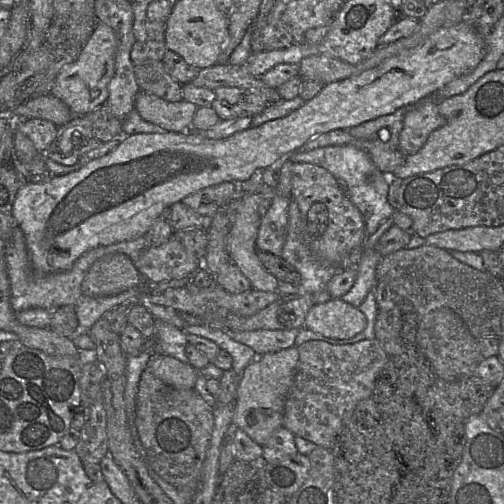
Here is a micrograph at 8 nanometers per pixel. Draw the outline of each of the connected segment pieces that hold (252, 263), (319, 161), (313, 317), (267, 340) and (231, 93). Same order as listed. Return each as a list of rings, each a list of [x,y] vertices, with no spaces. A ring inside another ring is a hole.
[[[257,193],[237,195],[235,199],[235,214],[228,234],[228,253],[230,261],[247,277],[253,289],[265,292],[277,292],[278,280],[268,273],[256,255],[256,238],[261,221],[258,212],[259,205],[267,196]]]
[[[353,145],[327,146],[291,154],[287,160],[293,161],[293,164],[308,163],[328,170],[341,183],[350,201],[362,214],[367,236],[376,233],[380,225],[394,215],[395,210],[388,201],[390,177],[375,166],[366,151]]]
[[[332,298],[314,304],[308,311],[304,327],[328,338],[345,340],[365,329],[366,317],[358,307]]]
[[[299,329],[290,330],[246,330],[228,332],[233,340],[249,346],[263,356],[267,353],[294,347]]]
[[[220,87],[214,89],[216,98],[211,107],[221,120],[238,117],[253,117],[264,111],[269,105],[259,95],[238,87]]]

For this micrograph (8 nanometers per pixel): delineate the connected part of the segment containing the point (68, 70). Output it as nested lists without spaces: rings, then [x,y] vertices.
[[[98,23],[78,58],[64,66],[54,78],[49,94],[59,98],[75,117],[90,114],[104,105],[109,97],[109,84],[115,73],[118,39],[115,31]]]

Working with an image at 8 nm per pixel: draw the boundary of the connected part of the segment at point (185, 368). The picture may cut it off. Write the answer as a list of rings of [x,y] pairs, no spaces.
[[[152,355],[148,366],[158,379],[178,389],[194,389],[196,380],[201,374],[200,369],[172,356]]]

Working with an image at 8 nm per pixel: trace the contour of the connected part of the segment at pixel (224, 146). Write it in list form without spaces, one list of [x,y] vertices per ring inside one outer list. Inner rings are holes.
[[[463,20],[456,25],[436,30],[431,35],[429,35],[429,37],[419,47],[391,57],[372,69],[364,71],[356,76],[324,85],[315,97],[306,101],[300,108],[293,111],[292,113],[282,118],[265,122],[258,127],[249,127],[246,130],[234,133],[233,135],[225,139],[208,139],[200,135],[198,132],[191,130],[186,130],[182,132],[163,131],[158,133],[123,135],[120,138],[118,146],[114,150],[101,158],[97,158],[88,162],[79,170],[64,175],[54,175],[49,181],[43,183],[28,182],[19,189],[13,205],[12,215],[15,218],[18,227],[24,234],[33,268],[39,274],[50,274],[54,272],[65,271],[70,269],[74,262],[88,250],[99,246],[108,246],[118,242],[130,241],[139,238],[147,234],[147,232],[153,226],[154,222],[164,210],[170,208],[173,204],[177,202],[182,202],[185,197],[194,194],[200,190],[203,190],[207,187],[218,185],[223,182],[243,184],[253,179],[260,171],[270,168],[284,154],[294,153],[310,139],[320,134],[338,129],[348,130],[359,124],[362,124],[369,120],[373,120],[377,117],[391,114],[396,110],[400,109],[401,107],[411,106],[433,95],[435,92],[446,86],[454,79],[471,72],[480,63],[480,61],[484,57],[484,54],[485,38],[479,34],[479,32],[470,22],[468,22],[467,20]]]

